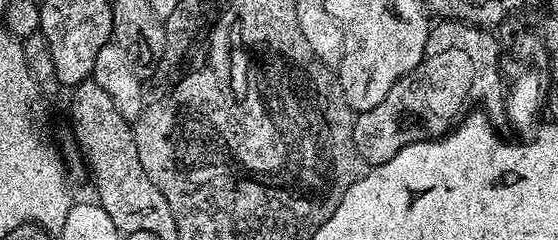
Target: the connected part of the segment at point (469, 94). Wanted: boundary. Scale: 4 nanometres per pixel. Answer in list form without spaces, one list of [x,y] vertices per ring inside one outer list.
[[[457,19],[438,21],[430,28],[430,36],[424,45],[424,57],[416,69],[412,69],[392,89],[388,89],[388,97],[380,101],[380,105],[372,105],[372,109],[357,112],[354,120],[354,150],[357,158],[366,165],[377,165],[396,157],[400,149],[413,143],[429,143],[441,140],[450,134],[467,114],[475,110],[477,103],[482,103],[481,110],[491,120],[501,120],[506,114],[506,96],[504,94],[504,78],[502,60],[498,43],[489,30],[473,27],[470,23],[459,23]]]

